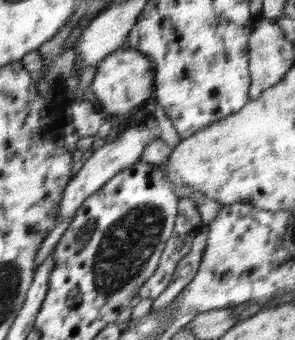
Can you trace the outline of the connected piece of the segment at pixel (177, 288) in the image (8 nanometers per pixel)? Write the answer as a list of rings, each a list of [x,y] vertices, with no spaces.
[[[203,225],[200,232],[193,240],[192,247],[187,255],[183,256],[177,264],[176,271],[166,287],[155,300],[153,300],[150,311],[161,311],[183,292],[184,287],[195,277],[198,272],[206,241],[208,238],[208,225]]]

